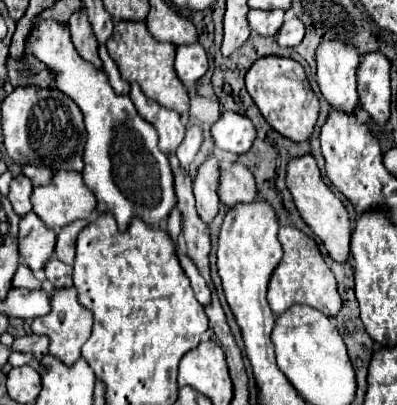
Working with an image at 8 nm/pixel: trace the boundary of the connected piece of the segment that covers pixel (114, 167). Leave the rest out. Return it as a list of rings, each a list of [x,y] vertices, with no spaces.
[[[52,19],[42,21],[30,31],[26,53],[36,55],[56,73],[56,89],[66,93],[84,113],[88,141],[84,145],[82,177],[86,187],[98,199],[96,211],[112,213],[120,231],[126,231],[134,219],[160,229],[176,207],[176,191],[172,167],[168,157],[158,149],[158,137],[152,125],[136,113],[128,95],[118,97],[112,91],[104,71],[82,61],[70,41],[68,27],[62,27]]]

